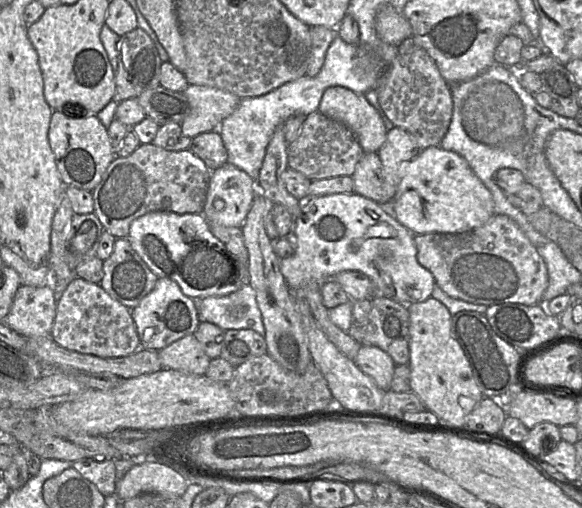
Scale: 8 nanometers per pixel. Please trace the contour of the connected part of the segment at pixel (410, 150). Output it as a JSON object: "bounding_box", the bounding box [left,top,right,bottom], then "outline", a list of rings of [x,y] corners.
{"bounding_box":[379,127,422,201],"outline":[[[394,127],[387,132],[385,143],[379,149],[382,177],[387,185],[388,201],[394,199],[405,166],[422,150],[404,129]]]}

